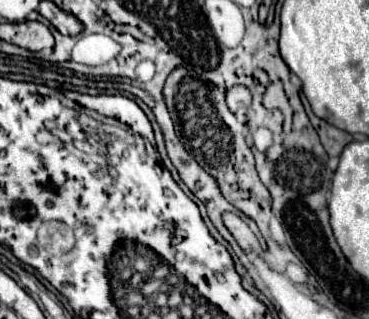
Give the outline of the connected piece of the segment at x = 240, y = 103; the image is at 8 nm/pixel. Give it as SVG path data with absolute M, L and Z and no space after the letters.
M234 85L232 89L226 91L226 103L232 113L236 113L238 109L246 109L252 103L250 89L244 85Z

